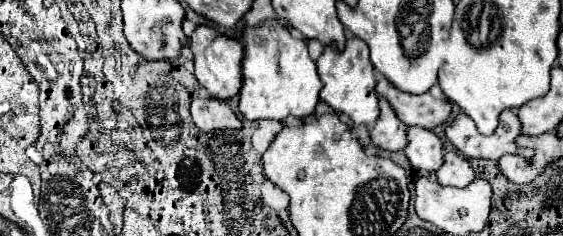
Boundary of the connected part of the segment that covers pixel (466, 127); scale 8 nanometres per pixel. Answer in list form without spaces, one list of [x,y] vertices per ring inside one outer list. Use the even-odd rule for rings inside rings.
[[[505,110],[499,118],[499,126],[495,134],[483,136],[475,128],[475,122],[461,114],[447,126],[449,142],[463,152],[467,158],[485,158],[485,160],[499,160],[505,154],[519,154],[515,146],[515,138],[521,136],[521,122],[517,112]]]

